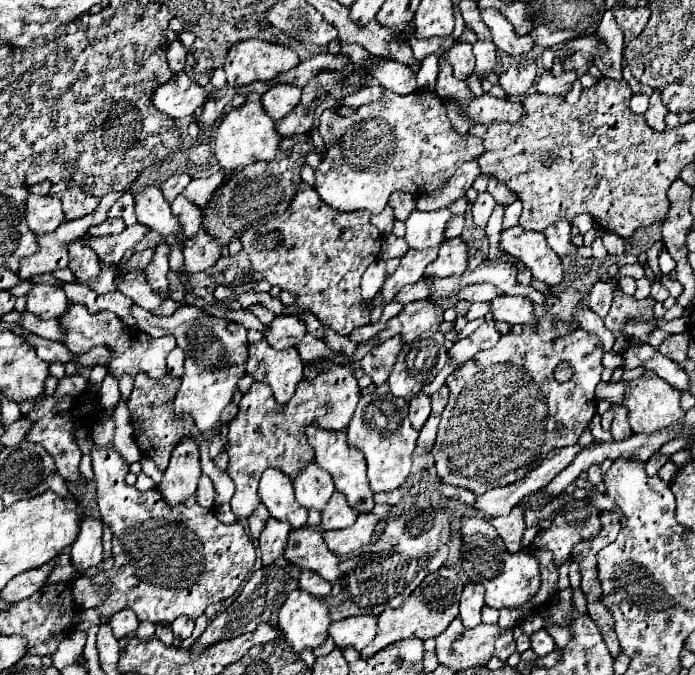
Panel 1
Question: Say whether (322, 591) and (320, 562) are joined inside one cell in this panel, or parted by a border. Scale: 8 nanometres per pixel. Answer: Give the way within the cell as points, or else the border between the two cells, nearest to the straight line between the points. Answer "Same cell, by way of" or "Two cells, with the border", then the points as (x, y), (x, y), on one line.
Two cells, with the border (301, 570), (309, 569), (315, 571), (320, 577), (333, 584)

